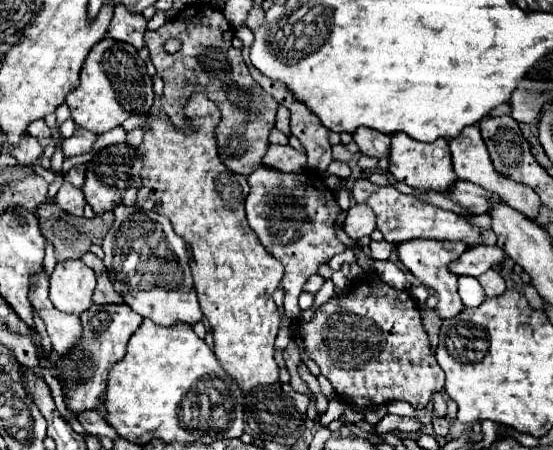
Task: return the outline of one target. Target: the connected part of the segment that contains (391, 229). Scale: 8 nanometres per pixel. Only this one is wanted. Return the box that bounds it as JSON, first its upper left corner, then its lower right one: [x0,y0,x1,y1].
[352,180,482,246]

